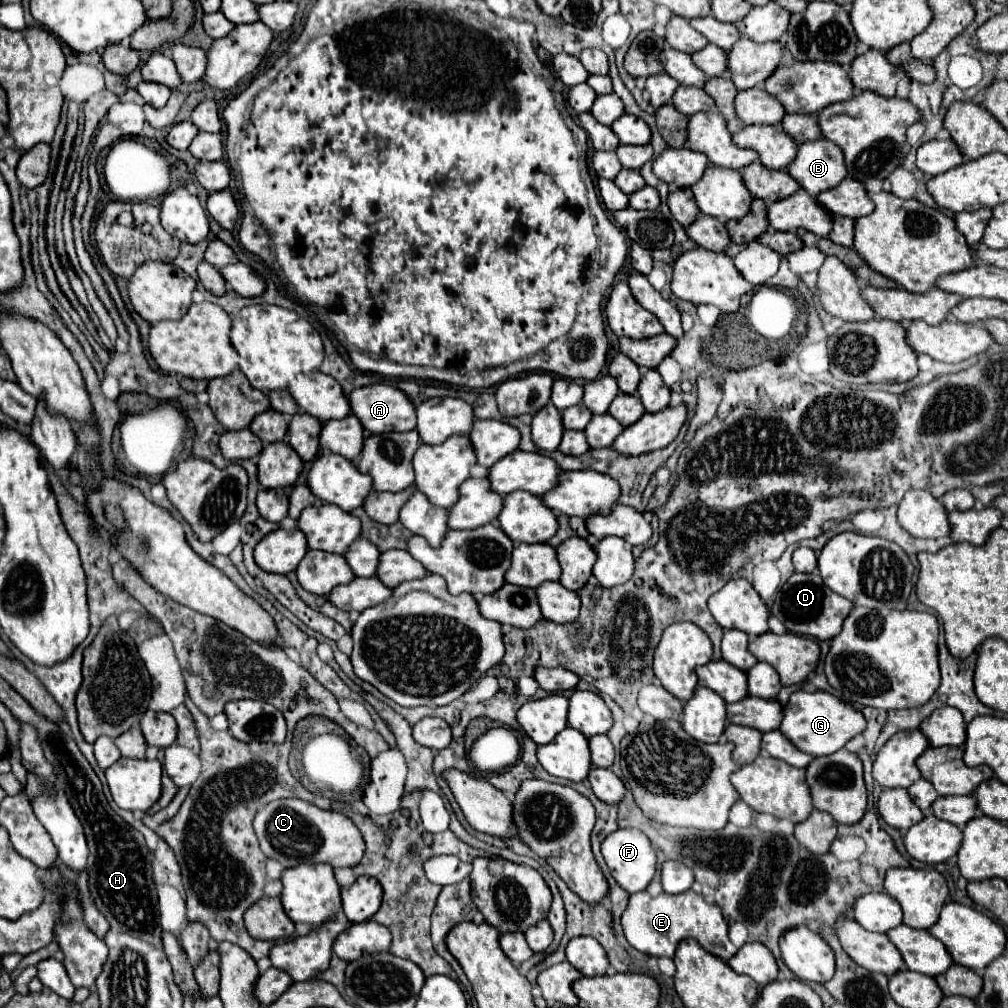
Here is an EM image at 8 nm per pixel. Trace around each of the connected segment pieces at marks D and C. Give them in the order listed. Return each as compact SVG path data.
M813 572L813 574L793 574L785 582L785 586L777 592L771 612L793 634L811 636L811 638L819 638L819 640L831 640L831 638L835 638L835 634L841 632L841 624L847 618L847 614L851 612L851 606L853 604L847 598L831 592L823 584L821 576L817 572Z
M297 798L275 800L257 812L253 820L261 850L267 858L279 860L285 868L299 864L329 864L333 868L353 868L365 854L365 842L357 826L341 812L321 810L315 804Z

